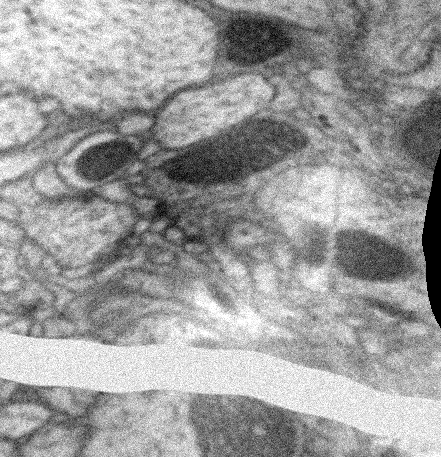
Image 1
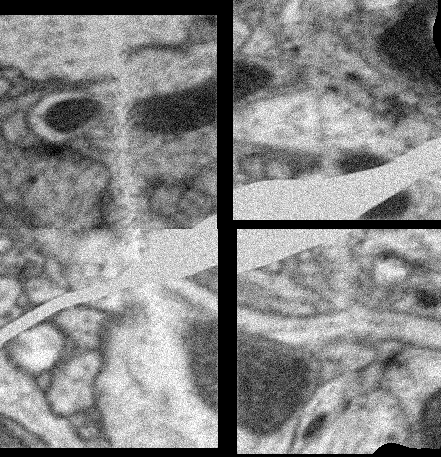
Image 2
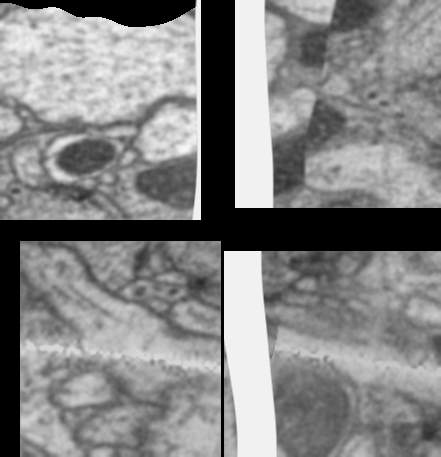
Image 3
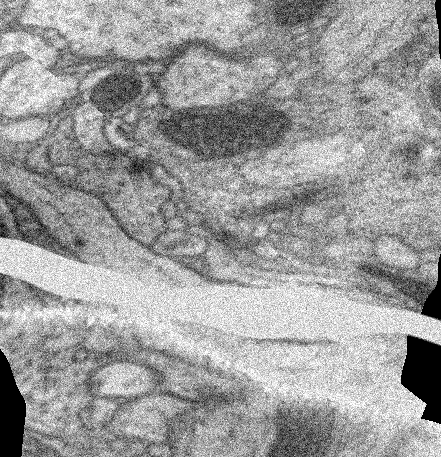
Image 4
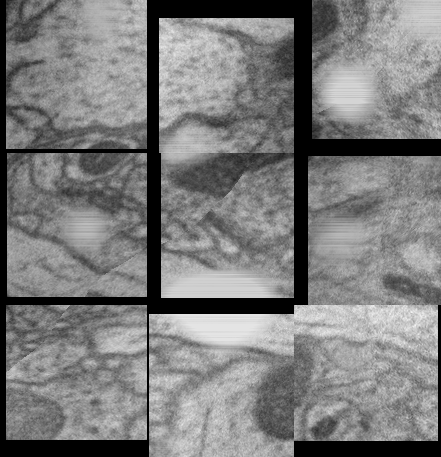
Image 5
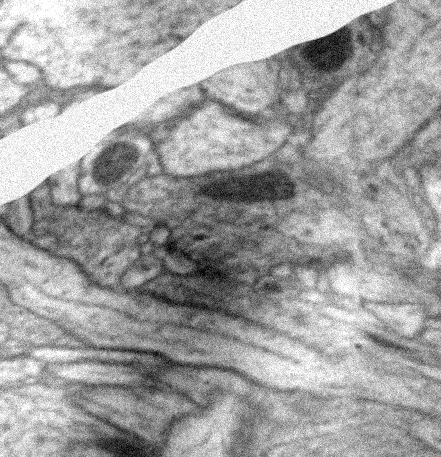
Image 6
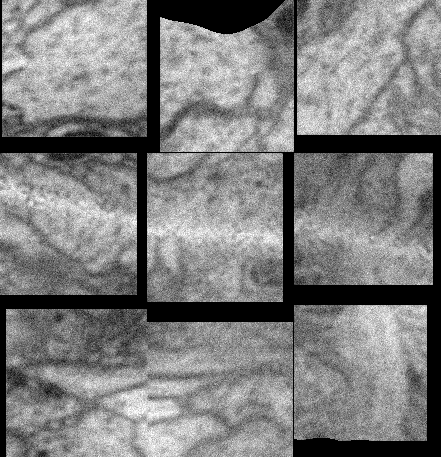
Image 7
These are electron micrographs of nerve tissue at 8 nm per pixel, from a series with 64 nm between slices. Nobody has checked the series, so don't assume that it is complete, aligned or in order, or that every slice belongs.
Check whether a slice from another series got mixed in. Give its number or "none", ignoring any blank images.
none

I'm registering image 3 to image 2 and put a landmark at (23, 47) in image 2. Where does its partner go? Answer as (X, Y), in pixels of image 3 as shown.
(43, 85)

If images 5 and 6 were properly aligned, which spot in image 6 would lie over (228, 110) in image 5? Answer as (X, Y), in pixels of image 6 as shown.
(255, 102)

